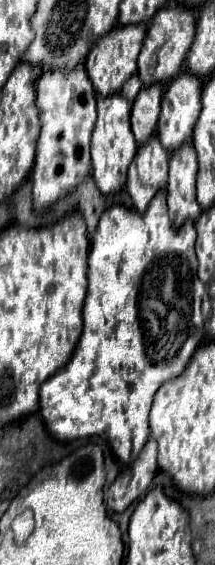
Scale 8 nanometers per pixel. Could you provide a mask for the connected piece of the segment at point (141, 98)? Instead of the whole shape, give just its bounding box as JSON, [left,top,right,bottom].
[131,86,161,144]

